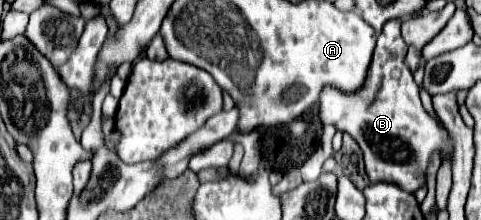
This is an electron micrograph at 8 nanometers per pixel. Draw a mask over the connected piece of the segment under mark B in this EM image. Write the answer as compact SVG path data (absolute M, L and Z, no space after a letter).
M398 19L386 23L378 35L366 89L358 95L342 95L340 91L328 87L322 91L320 99L320 119L324 125L332 123L338 131L346 131L358 141L364 153L366 173L372 183L376 179L388 179L404 191L416 193L426 185L426 171L434 151L438 151L442 159L452 161L452 141L446 127L428 115L420 103L418 85L404 61L406 49L408 47L400 35Z

